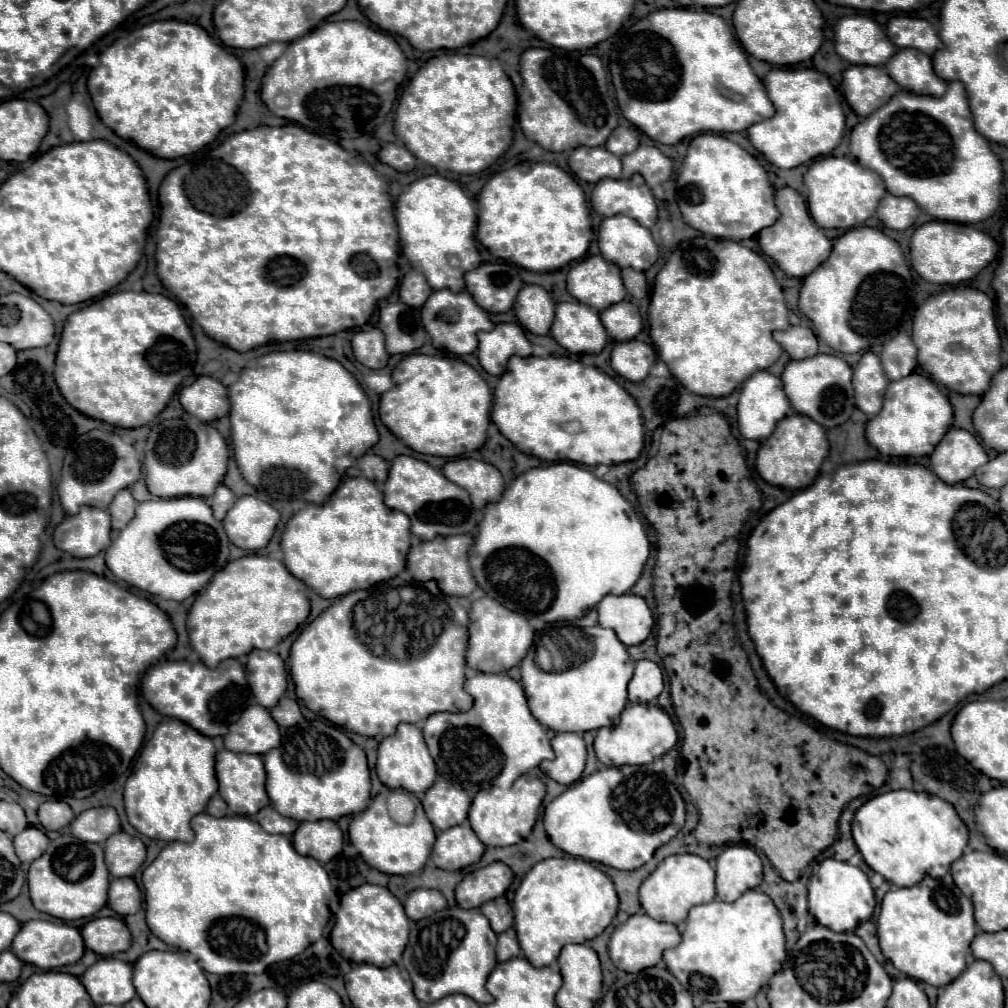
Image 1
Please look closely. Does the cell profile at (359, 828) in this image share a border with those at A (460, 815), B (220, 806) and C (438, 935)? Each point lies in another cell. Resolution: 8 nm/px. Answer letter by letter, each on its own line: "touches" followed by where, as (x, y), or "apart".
A: touches (431, 823)
B: apart
C: apart

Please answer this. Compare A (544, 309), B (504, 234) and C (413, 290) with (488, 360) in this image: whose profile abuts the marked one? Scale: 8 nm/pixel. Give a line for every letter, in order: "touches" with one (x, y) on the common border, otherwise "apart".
A: touches (522, 327)
B: apart
C: apart

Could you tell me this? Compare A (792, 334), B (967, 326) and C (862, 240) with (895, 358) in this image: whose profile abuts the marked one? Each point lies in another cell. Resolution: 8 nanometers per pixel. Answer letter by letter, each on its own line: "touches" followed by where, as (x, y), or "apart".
A: apart
B: touches (911, 340)
C: touches (891, 338)

